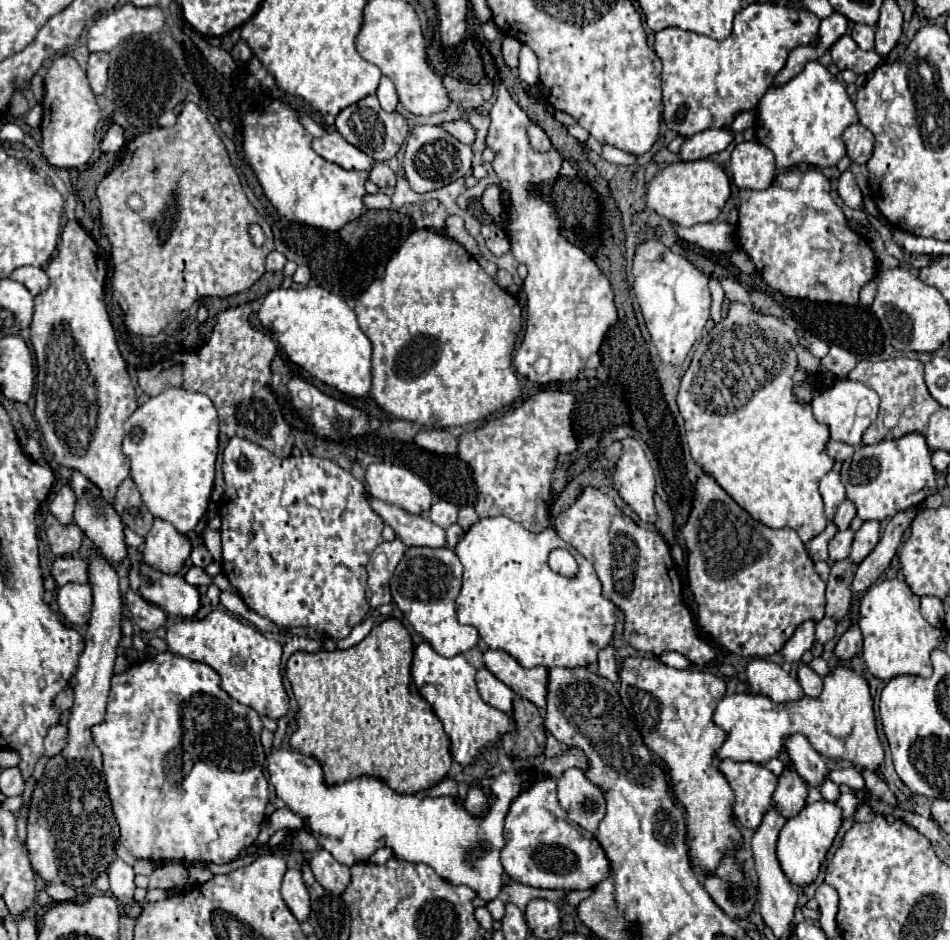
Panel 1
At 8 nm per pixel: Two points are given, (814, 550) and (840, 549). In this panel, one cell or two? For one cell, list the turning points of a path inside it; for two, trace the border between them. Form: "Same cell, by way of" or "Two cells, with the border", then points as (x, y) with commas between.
Two cells, with the border (833, 562), (833, 560), (830, 560), (830, 555), (828, 554), (828, 544), (830, 543), (830, 540), (836, 535), (836, 532), (839, 531)

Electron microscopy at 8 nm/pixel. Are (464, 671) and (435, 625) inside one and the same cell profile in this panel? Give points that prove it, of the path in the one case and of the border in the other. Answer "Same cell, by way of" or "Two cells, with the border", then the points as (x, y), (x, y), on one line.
Two cells, with the border (424, 641), (429, 642), (432, 648), (442, 656), (454, 657), (458, 654), (464, 655)

